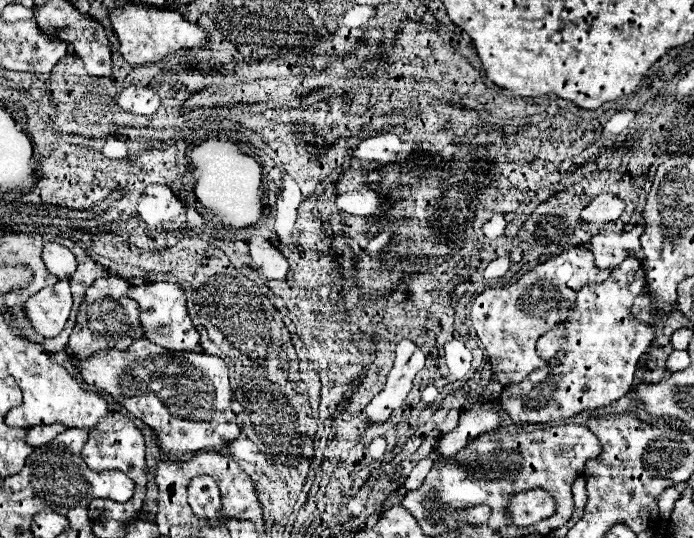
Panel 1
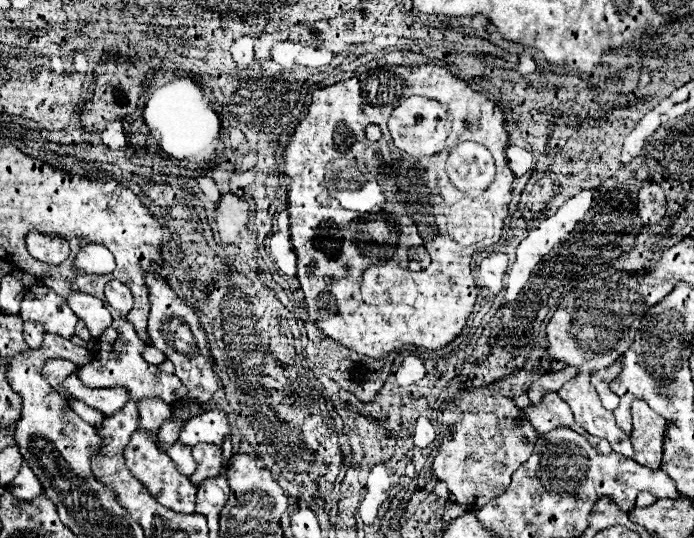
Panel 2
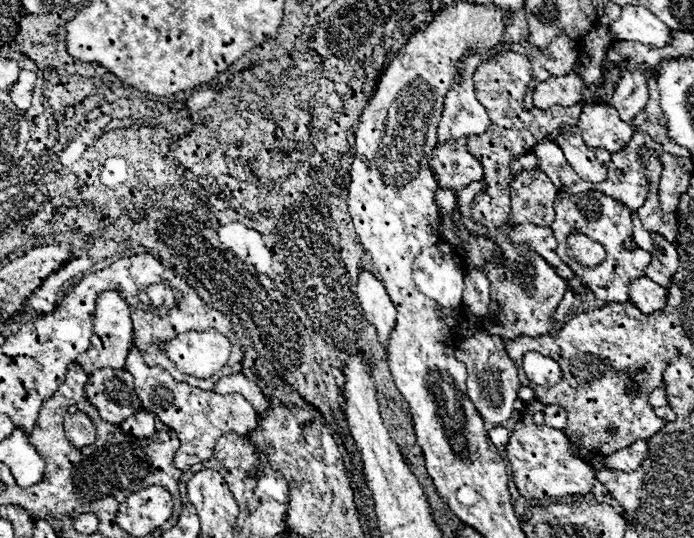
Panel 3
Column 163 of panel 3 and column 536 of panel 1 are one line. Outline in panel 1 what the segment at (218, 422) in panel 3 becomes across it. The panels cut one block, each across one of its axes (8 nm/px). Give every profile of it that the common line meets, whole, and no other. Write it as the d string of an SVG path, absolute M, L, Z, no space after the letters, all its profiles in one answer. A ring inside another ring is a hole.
M634 254L616 266L602 284L580 288L568 320L556 326L556 338L560 338L560 350L564 350L562 362L538 368L524 382L504 388L500 394L504 412L520 424L544 424L622 398L632 388L640 356L654 340L654 326L632 316L632 302L644 290L648 290L644 266Z

